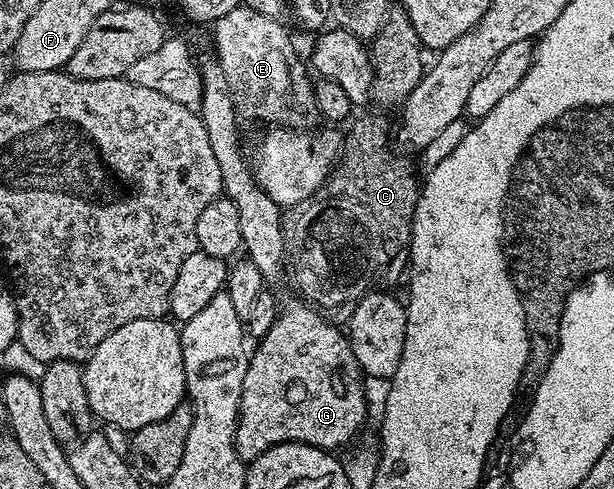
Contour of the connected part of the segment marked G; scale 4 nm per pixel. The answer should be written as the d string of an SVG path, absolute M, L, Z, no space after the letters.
M292 299L280 306L275 323L271 327L271 331L267 331L265 337L260 338L256 342L257 350L254 348L249 354L249 366L247 367L247 375L243 375L243 395L241 396L241 406L239 407L239 415L237 416L237 430L235 431L235 451L240 455L241 460L248 463L256 459L259 455L263 455L263 451L267 451L271 447L275 447L279 443L307 443L311 447L319 447L330 451L338 451L344 445L349 445L357 437L357 432L364 427L367 422L367 414L369 408L365 402L365 377L361 372L361 367L351 347L349 346L349 338L344 332L341 333L336 324L330 323L321 316L311 305L300 299Z

